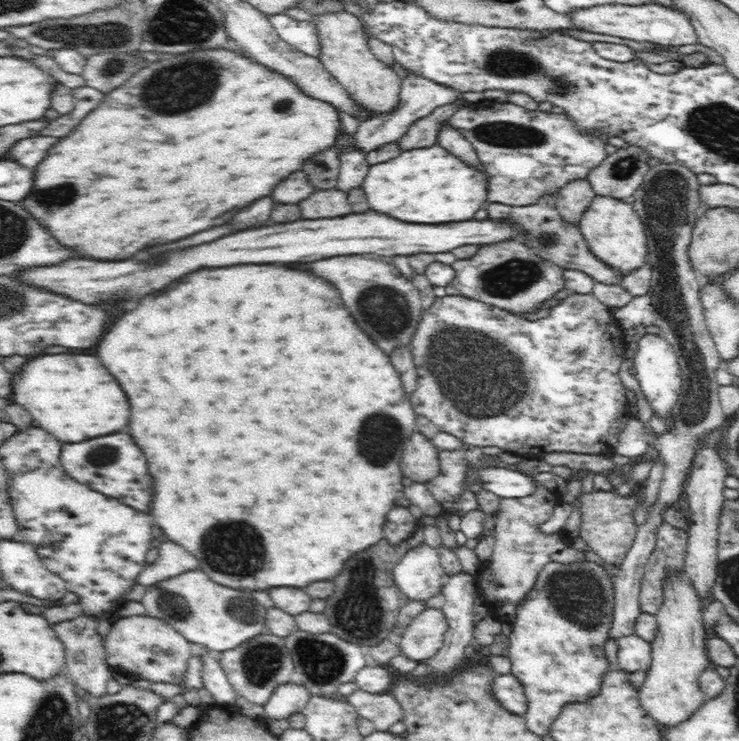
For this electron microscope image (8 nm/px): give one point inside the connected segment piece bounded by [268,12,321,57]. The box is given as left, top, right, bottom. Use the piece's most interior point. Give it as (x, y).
(302, 34)

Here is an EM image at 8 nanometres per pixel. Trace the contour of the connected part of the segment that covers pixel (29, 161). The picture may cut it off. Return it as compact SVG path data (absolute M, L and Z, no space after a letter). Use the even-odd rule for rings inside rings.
M34 136L34 138L22 138L14 142L4 156L10 156L18 164L26 166L36 166L46 158L46 152L50 146L56 144L54 136Z

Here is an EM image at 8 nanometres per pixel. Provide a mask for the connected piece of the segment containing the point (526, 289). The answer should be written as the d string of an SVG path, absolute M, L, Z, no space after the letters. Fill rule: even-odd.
M500 240L493 244L480 244L476 254L464 260L456 259L450 264L454 278L450 284L461 296L508 310L522 317L524 313L536 312L547 300L565 288L563 268L542 259L534 251L517 240Z

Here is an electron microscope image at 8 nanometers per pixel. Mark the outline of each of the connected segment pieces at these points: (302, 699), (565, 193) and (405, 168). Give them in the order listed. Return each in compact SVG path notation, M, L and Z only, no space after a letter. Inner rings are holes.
M284 682L274 688L270 699L262 706L266 716L274 720L284 720L294 712L301 712L301 708L308 704L310 697L311 694L305 684Z
M587 178L570 180L564 184L555 194L557 209L566 222L579 224L580 214L590 204L595 192Z
M435 143L426 148L404 150L400 156L392 160L372 164L364 178L363 187L371 210L406 223L444 224L472 219L487 200L489 180L490 176L485 172L483 165L468 164L465 160L460 160L456 154Z

